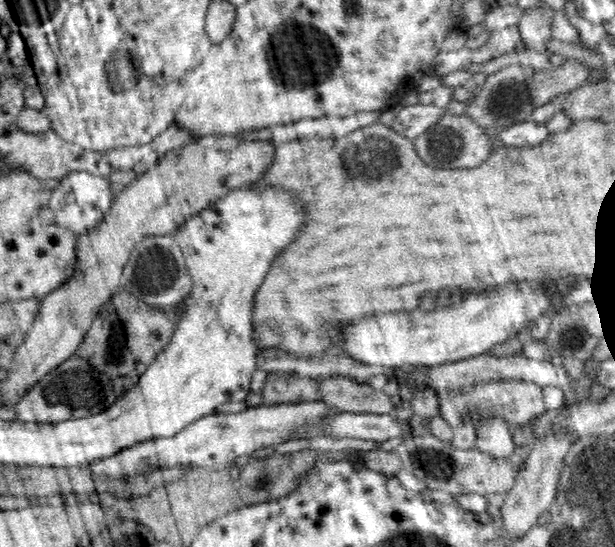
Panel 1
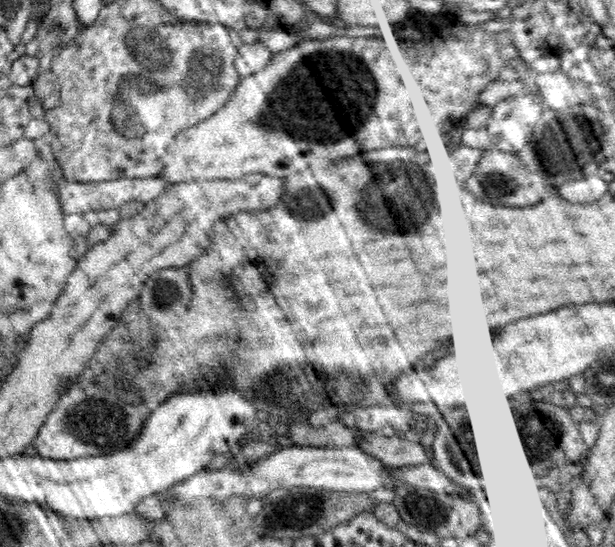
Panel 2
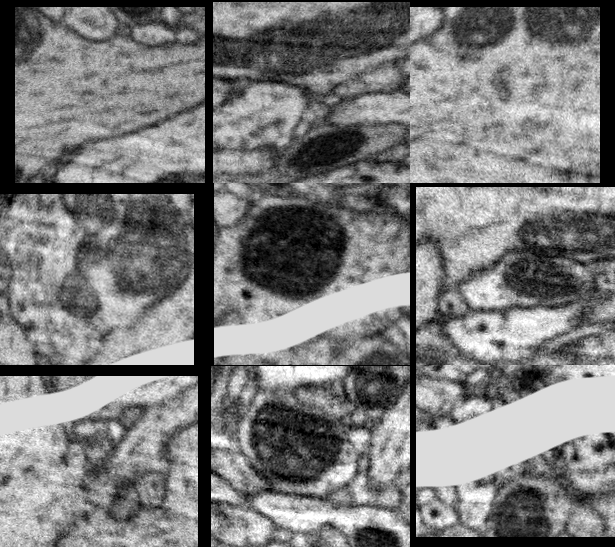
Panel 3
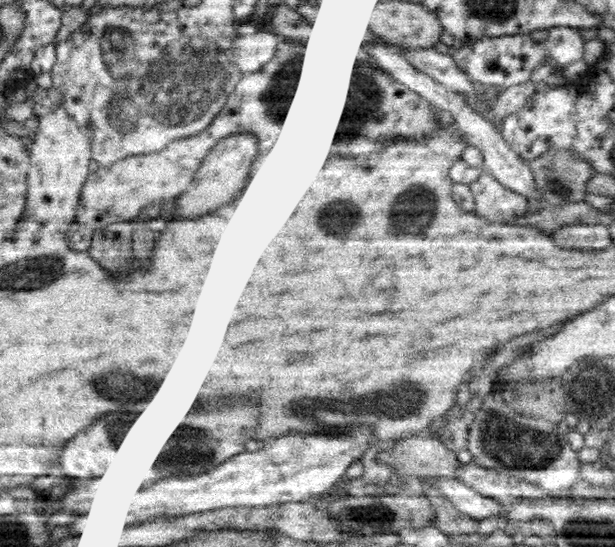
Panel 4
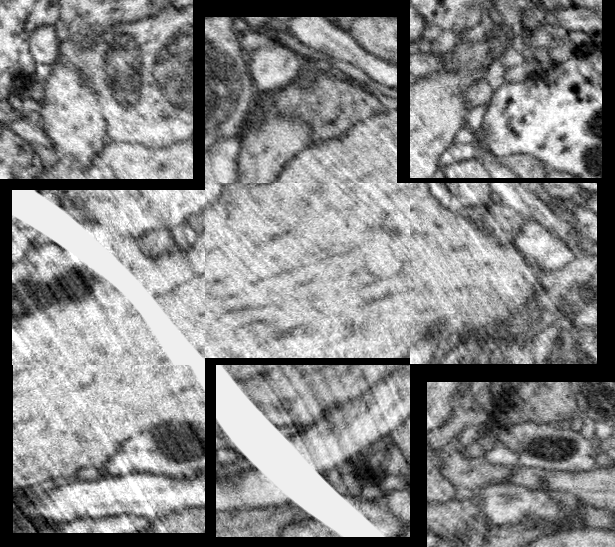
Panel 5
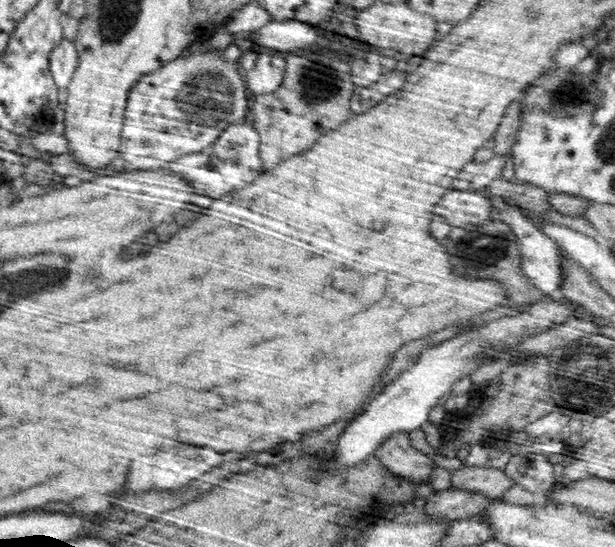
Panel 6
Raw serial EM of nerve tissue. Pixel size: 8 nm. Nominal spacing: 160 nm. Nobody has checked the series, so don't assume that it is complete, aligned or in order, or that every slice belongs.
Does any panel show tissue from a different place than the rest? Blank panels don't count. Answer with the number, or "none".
none

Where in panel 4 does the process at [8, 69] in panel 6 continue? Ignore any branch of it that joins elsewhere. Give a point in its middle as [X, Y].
[44, 21]

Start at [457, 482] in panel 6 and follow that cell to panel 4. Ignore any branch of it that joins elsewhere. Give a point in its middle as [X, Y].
[419, 455]

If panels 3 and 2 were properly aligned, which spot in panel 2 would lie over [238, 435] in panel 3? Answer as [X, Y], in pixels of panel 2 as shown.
[429, 434]

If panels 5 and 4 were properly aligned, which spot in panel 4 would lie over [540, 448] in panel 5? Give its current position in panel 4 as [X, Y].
[523, 459]

